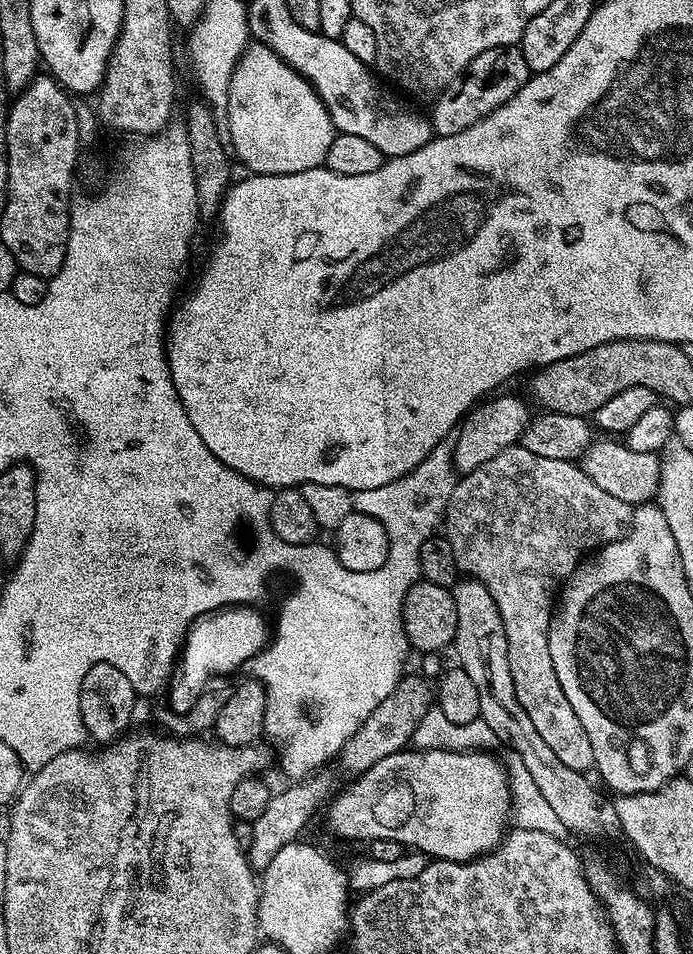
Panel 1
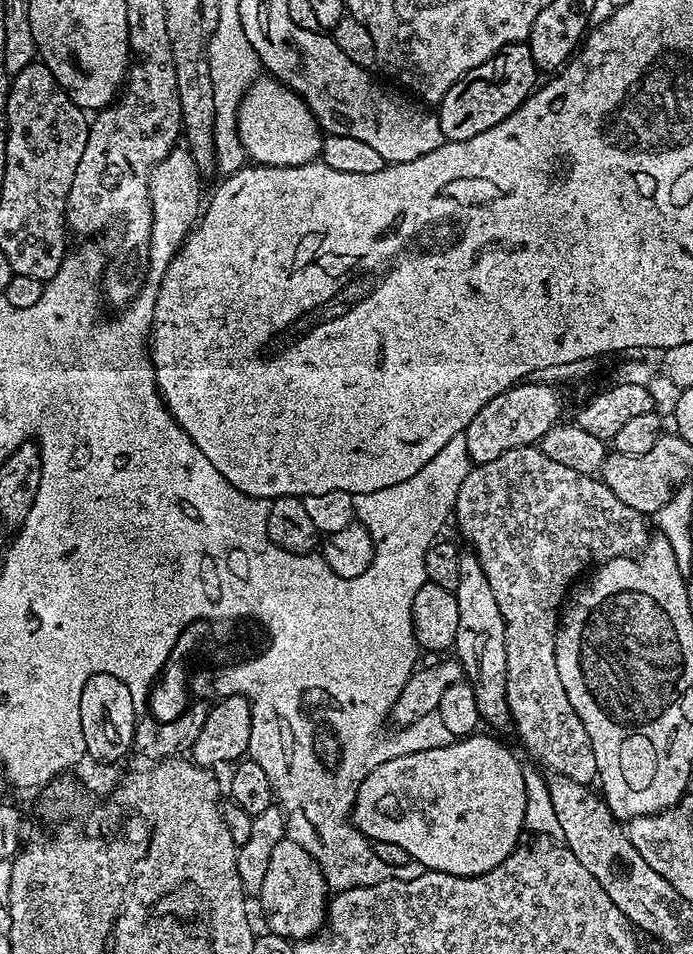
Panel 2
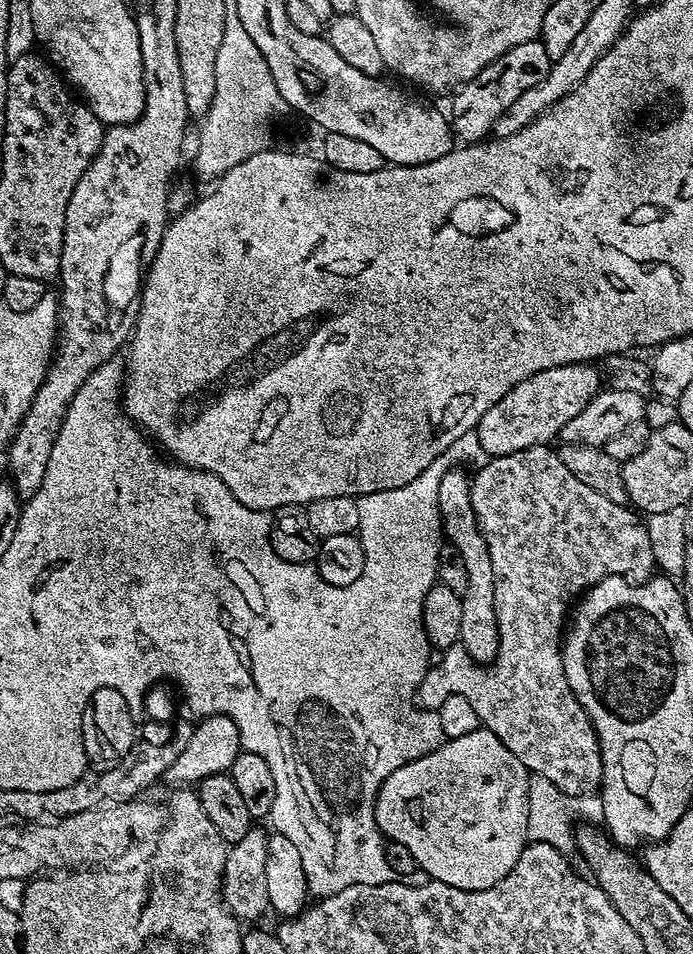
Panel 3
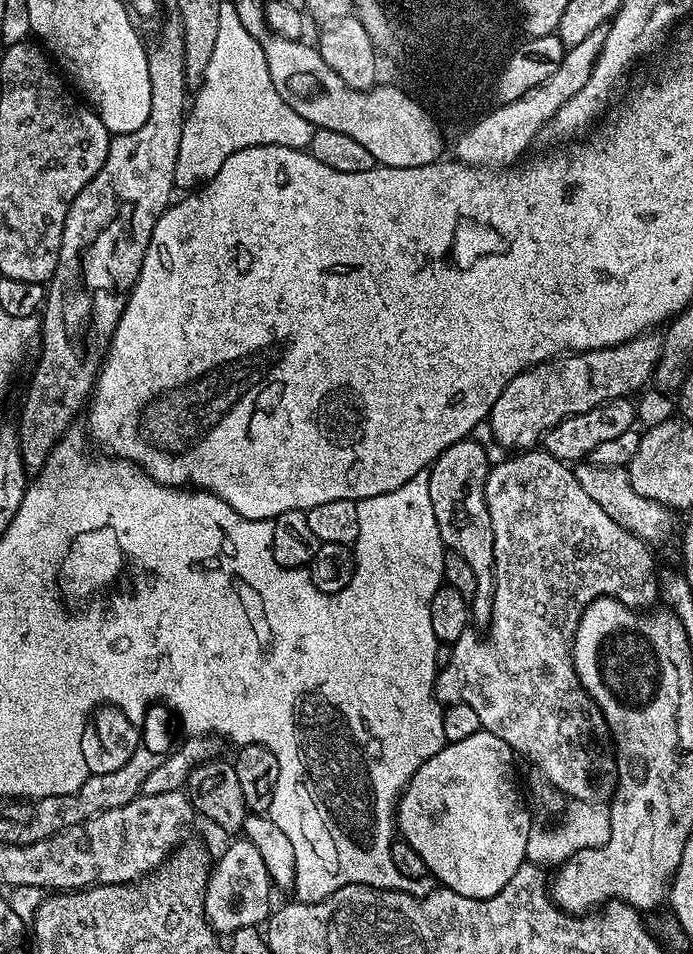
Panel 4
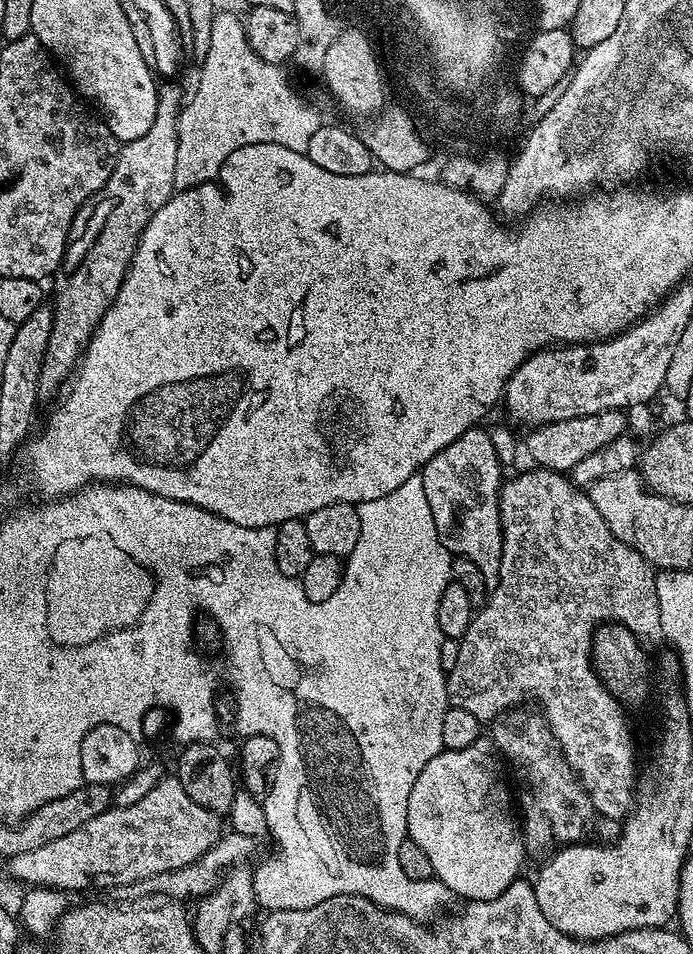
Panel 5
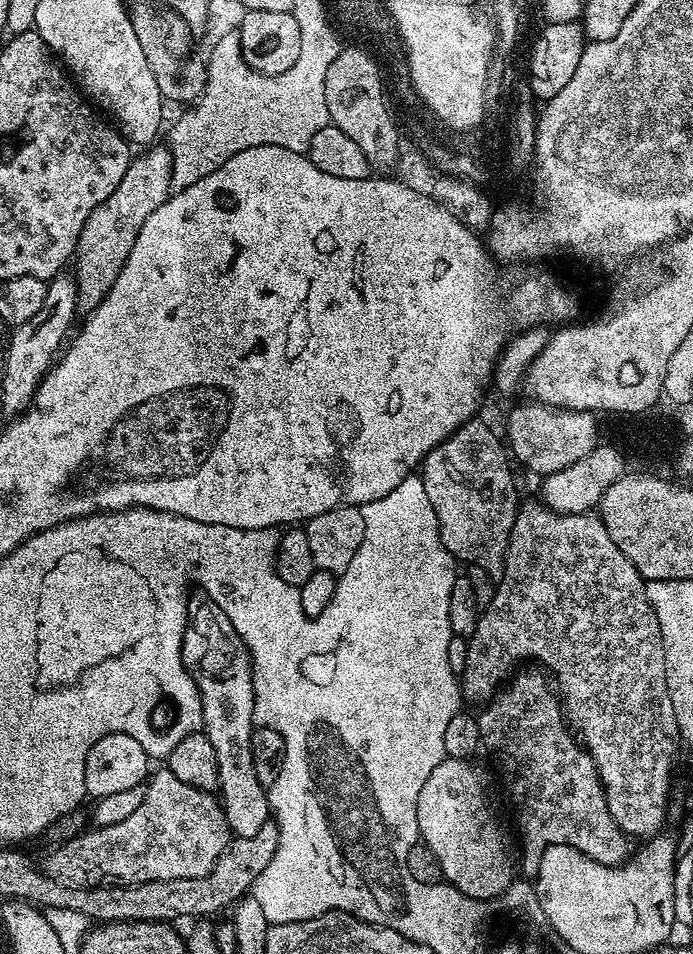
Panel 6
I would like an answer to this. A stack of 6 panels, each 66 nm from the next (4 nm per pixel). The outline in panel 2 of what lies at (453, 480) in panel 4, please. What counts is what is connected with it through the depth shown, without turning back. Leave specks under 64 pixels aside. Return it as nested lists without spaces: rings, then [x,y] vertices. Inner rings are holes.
[[[474,554],[460,557],[455,594],[458,602],[455,659],[474,690],[474,698],[478,698],[481,721],[500,728],[510,720],[506,702],[506,626],[502,622],[502,610],[498,610],[498,602],[494,599],[494,590],[490,590],[490,581]]]

